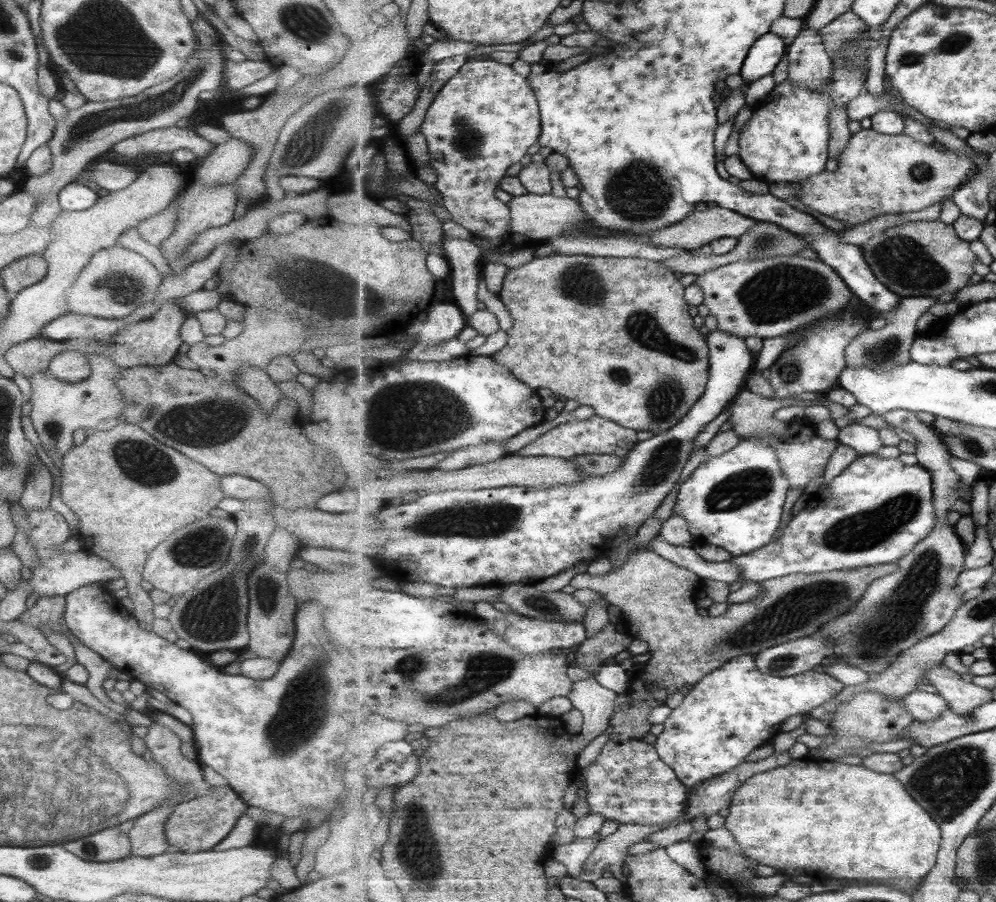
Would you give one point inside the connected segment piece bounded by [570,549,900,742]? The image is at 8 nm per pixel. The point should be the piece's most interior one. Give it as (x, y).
(684, 647)

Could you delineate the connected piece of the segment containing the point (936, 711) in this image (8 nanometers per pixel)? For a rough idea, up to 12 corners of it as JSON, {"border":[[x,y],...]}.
{"border":[[918,690],[903,704],[922,722],[943,717],[950,703]]}

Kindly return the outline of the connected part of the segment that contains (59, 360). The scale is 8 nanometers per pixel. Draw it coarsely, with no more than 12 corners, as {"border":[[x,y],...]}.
{"border":[[66,350],[46,372],[62,382],[90,376],[86,353]]}

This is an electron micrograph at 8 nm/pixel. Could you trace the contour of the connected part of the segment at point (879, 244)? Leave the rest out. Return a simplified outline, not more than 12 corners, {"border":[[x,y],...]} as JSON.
{"border":[[941,220],[910,221],[863,244],[903,297],[958,294],[978,256]]}

